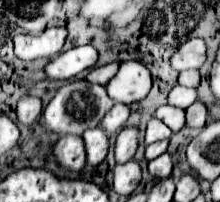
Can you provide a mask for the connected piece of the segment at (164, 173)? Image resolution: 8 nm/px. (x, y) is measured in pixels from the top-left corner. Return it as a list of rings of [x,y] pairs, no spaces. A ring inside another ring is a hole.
[[[162,154],[162,156],[158,156],[158,158],[148,162],[148,172],[154,178],[168,178],[170,172],[172,172],[172,166],[174,166],[172,156],[170,154]]]

